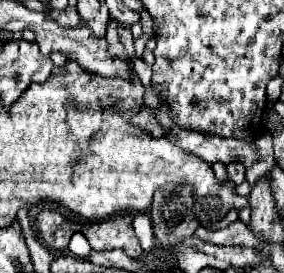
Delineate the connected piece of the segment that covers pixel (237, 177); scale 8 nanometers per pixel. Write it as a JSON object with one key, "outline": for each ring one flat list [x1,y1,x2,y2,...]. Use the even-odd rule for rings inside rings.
{"outline":[[230,162,230,166,226,166,226,168,228,168,228,178,230,178,234,184,242,184,246,168,244,168,240,162]]}

